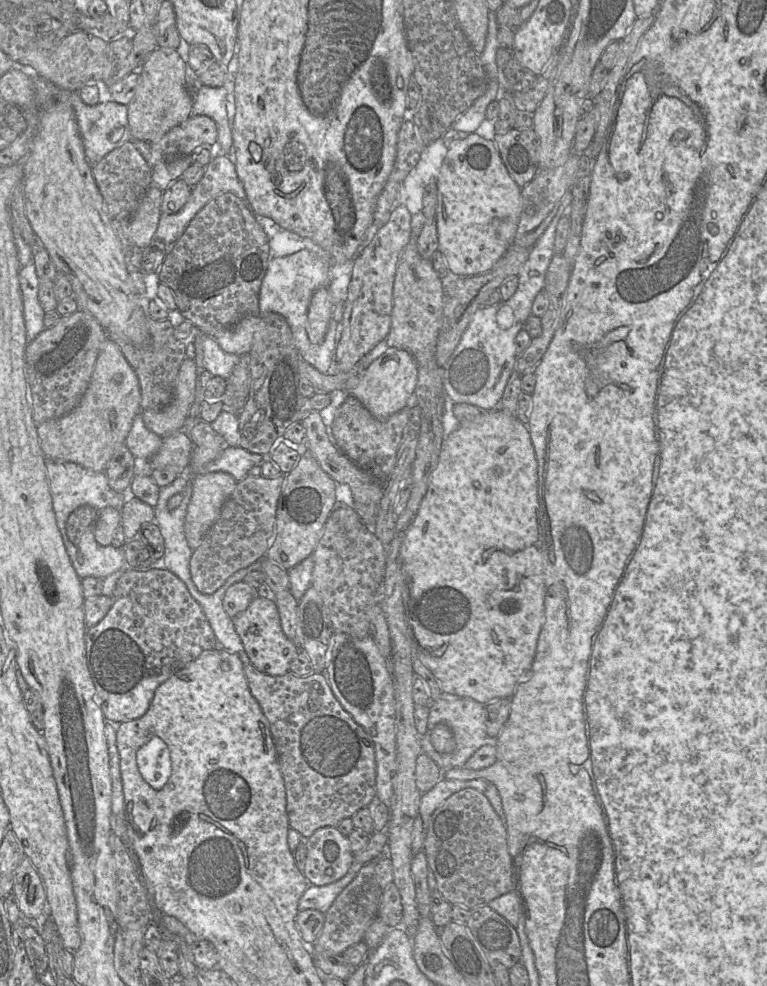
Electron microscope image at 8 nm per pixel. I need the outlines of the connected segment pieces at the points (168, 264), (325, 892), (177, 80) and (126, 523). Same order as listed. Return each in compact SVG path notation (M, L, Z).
M226 192L217 196L208 204L206 204L189 222L182 236L173 245L167 245L167 255L162 266L157 271L157 274L159 276L160 284L167 286L172 291L175 303L177 305L177 309L179 310L180 314L185 319L190 321L193 324L193 326L198 328L198 330L201 331L203 334L206 334L214 338L215 334L233 327L241 319L248 316L260 314L259 291L262 284L262 280L267 271L269 261L269 239L265 234L263 228L257 222L257 219L250 207L248 206L248 203L242 201L233 193Z
M357 867L349 870L339 880L324 886L309 885L298 903L298 910L315 909L325 914L342 890L353 880L351 874L357 874Z
M156 48L140 68L140 83L127 105L132 140L157 142L171 128L191 116L194 98L185 85L187 63L175 52Z
M127 496L121 510L121 525L124 529L126 541L139 536L144 525L155 519L154 508L140 499Z

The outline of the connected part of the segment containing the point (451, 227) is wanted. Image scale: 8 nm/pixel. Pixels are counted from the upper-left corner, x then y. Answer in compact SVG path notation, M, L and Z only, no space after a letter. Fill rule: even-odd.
M473 132L453 143L442 162L436 184L437 250L444 256L450 274L473 276L490 270L512 245L522 202L521 188L508 173L495 142Z

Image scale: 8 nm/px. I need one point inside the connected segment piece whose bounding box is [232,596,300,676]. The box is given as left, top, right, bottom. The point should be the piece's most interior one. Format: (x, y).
(259, 628)

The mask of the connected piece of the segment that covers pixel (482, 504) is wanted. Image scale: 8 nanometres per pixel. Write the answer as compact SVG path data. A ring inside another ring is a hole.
M501 408L484 412L475 425L460 425L445 437L438 465L429 478L427 492L401 546L404 570L402 597L405 624L411 639L412 661L416 653L435 676L443 694L471 698L480 703L512 698L531 671L545 621L546 561L550 546L548 523L539 498L537 461L527 427Z

